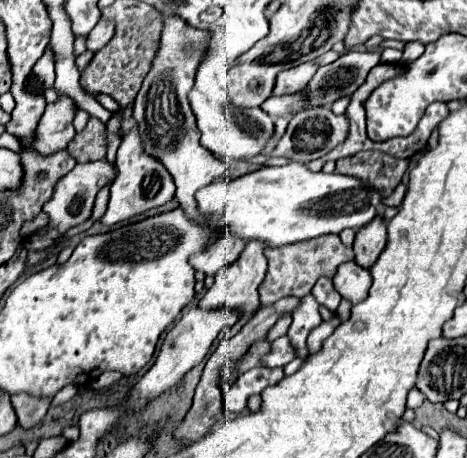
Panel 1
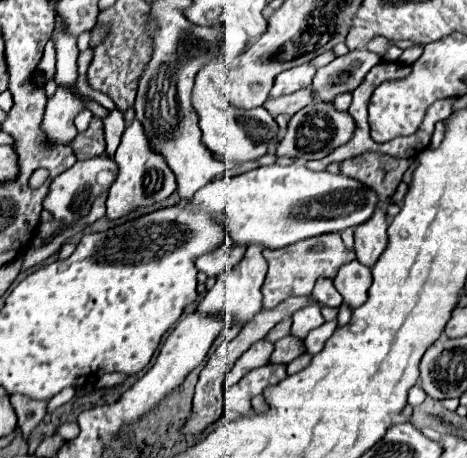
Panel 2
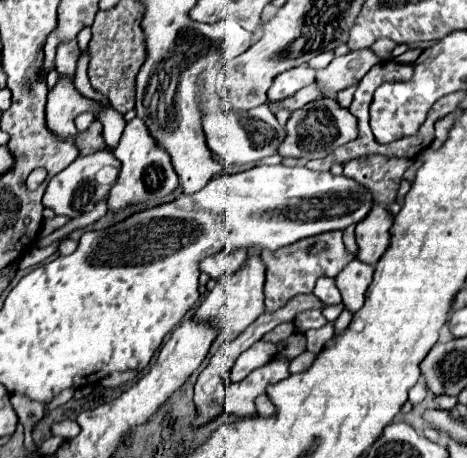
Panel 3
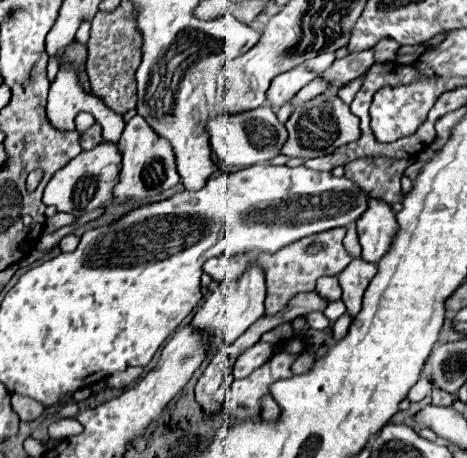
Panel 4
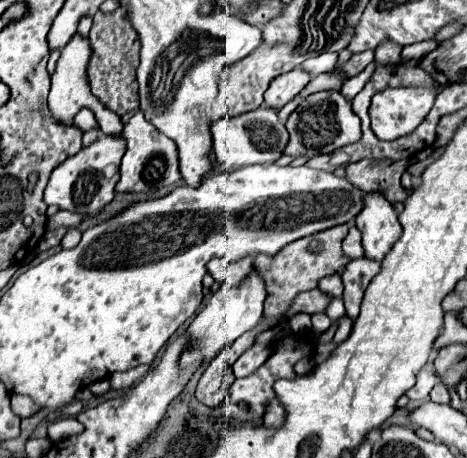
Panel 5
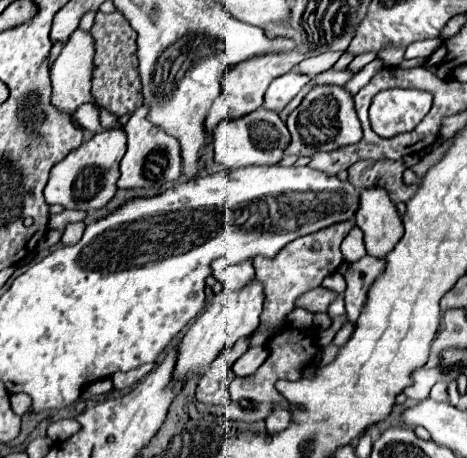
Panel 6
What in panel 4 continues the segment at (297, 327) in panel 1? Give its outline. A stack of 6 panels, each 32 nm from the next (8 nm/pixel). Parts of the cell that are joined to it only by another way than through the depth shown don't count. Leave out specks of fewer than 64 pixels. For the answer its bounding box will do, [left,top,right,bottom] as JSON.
[306,312,330,330]

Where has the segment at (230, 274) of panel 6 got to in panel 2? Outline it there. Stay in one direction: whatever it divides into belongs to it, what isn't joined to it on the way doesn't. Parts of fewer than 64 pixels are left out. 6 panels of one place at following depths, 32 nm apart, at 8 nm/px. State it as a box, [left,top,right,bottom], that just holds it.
[196,244,246,278]

